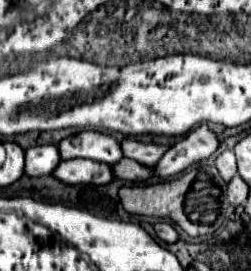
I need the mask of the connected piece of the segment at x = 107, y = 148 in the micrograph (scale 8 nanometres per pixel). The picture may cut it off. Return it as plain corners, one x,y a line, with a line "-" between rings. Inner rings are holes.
85,130
75,136
69,136
57,144
61,160
73,160
73,158
87,158
87,160
97,160
105,164
115,164
121,160
121,148
119,142
101,132

